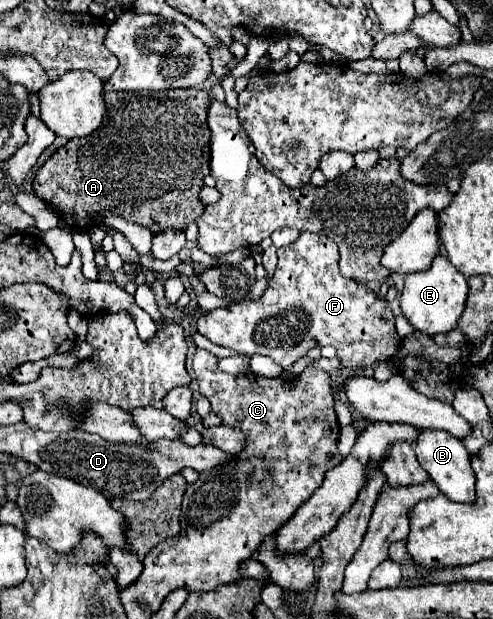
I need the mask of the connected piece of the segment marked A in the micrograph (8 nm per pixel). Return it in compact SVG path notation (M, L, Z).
M160 89L160 91L106 91L104 93L104 101L106 101L106 115L102 125L90 133L88 137L76 137L70 139L64 147L60 147L34 175L32 187L34 187L34 195L40 197L54 213L58 213L58 217L72 229L72 231L84 231L90 233L96 225L102 223L102 217L108 213L120 215L126 221L138 223L146 229L150 229L154 235L164 231L164 229L174 229L174 231L184 231L202 211L204 211L204 203L200 201L200 189L204 187L204 177L208 175L208 161L210 161L210 131L206 125L206 109L210 103L210 95L206 91L200 89Z

